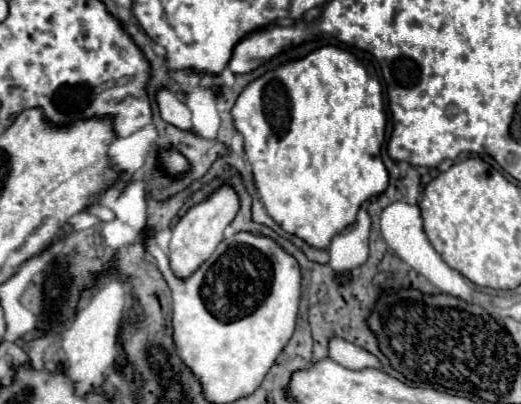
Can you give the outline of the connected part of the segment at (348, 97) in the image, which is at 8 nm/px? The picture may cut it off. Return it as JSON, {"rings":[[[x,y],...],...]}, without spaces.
{"rings":[[[319,46],[315,50],[311,50],[309,54],[305,54],[303,58],[295,58],[295,60],[287,60],[283,62],[279,68],[265,72],[263,76],[259,76],[257,80],[253,80],[251,84],[245,86],[245,90],[237,96],[235,106],[231,108],[231,116],[235,122],[235,128],[241,132],[243,140],[245,140],[245,152],[247,152],[247,160],[253,168],[253,178],[257,180],[257,190],[259,196],[263,200],[263,206],[267,210],[267,214],[289,234],[297,234],[299,238],[303,238],[307,244],[315,246],[315,248],[327,248],[329,240],[345,230],[349,224],[355,222],[357,210],[359,206],[369,200],[373,194],[381,194],[387,188],[387,170],[383,166],[381,160],[381,144],[385,138],[385,104],[383,104],[383,90],[381,90],[381,82],[377,78],[377,72],[373,70],[373,74],[369,74],[369,70],[359,62],[361,58],[357,58],[351,50],[341,48],[341,46]]]}

